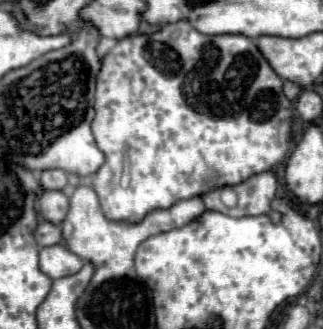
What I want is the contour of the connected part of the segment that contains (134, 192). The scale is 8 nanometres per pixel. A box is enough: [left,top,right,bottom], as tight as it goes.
[92,20,292,222]

